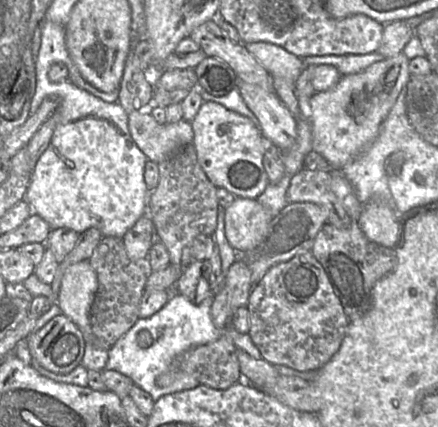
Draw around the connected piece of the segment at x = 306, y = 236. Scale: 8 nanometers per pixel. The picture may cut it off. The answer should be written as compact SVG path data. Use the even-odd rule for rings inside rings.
M290 203L287 204L281 212L273 218L268 231L261 243L254 249L245 253L238 253L238 260L244 262L251 271L251 280L253 285L257 285L265 276L267 271L274 265L287 262L297 254L310 250L316 235L321 228L327 224L328 210L322 206L313 203Z

